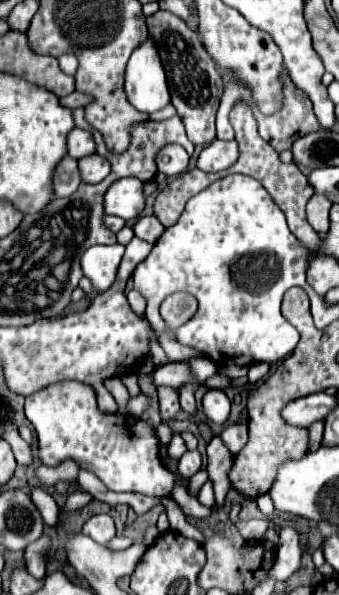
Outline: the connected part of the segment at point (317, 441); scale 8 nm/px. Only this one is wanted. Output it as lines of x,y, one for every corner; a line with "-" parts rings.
315,421
309,429
309,451
317,451
321,445
321,435
323,435
323,421

